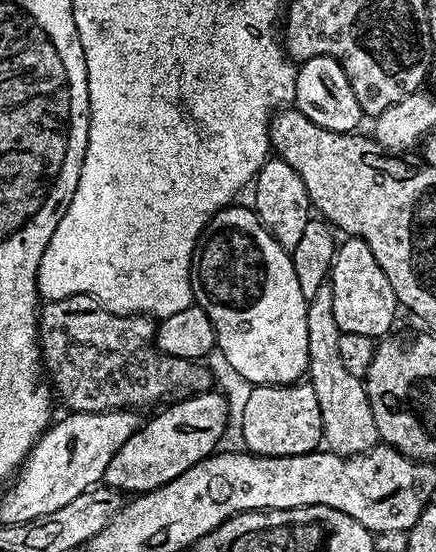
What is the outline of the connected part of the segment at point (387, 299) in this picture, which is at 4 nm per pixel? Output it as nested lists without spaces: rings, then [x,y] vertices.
[[[346,237],[337,244],[328,285],[332,289],[332,313],[336,313],[336,325],[342,333],[360,333],[376,341],[391,334],[390,326],[400,304],[396,293],[392,293],[392,285],[388,285],[384,269],[376,265],[376,257],[372,257],[372,249],[363,239]]]

